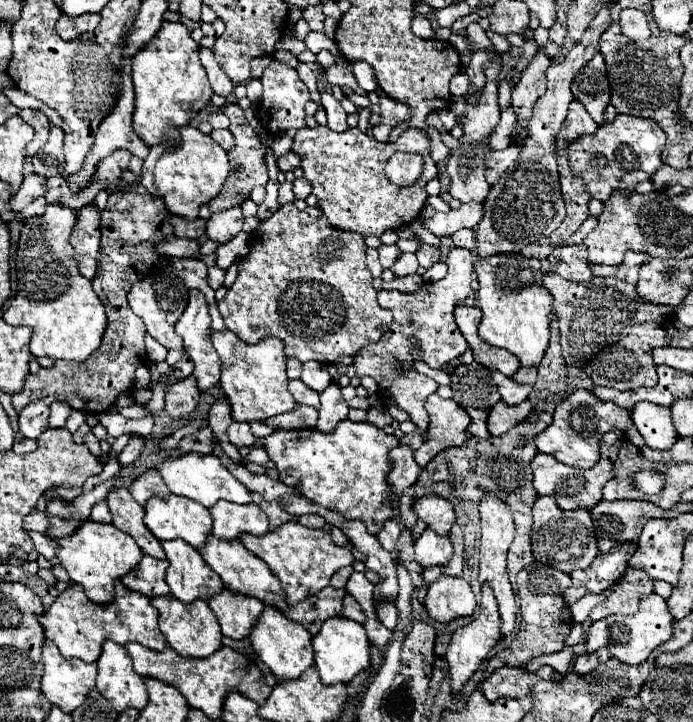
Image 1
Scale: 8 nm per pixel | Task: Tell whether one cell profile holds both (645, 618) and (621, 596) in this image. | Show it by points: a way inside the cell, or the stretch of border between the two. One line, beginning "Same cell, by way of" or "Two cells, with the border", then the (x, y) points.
Two cells, with the border (591, 622), (605, 619), (608, 615), (613, 614), (635, 615), (639, 609), (640, 599), (654, 592)

